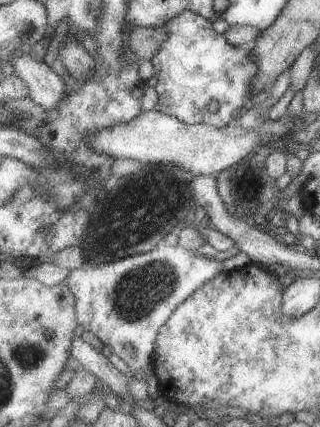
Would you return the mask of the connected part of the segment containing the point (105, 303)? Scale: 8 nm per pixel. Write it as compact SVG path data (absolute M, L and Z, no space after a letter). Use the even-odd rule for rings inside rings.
M164 240L152 251L141 255L130 255L128 258L116 260L100 266L86 264L82 268L72 270L68 276L70 290L77 300L77 323L83 330L90 331L99 340L112 349L112 353L121 358L131 369L135 378L144 380L147 394L151 400L160 395L160 386L153 370L153 354L157 347L158 335L169 323L177 308L186 302L200 287L214 280L224 272L222 263L216 259L208 259L195 250L179 246L169 246Z

